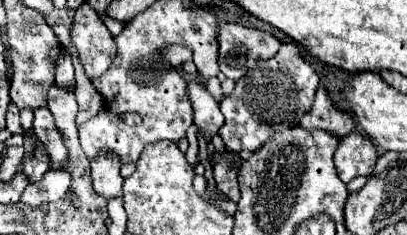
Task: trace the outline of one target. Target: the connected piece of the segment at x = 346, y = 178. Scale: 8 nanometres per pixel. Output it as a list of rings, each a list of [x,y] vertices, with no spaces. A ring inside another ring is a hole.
[[[357,130],[343,138],[335,150],[335,168],[345,184],[357,176],[373,174],[375,162],[377,162],[375,146]]]

